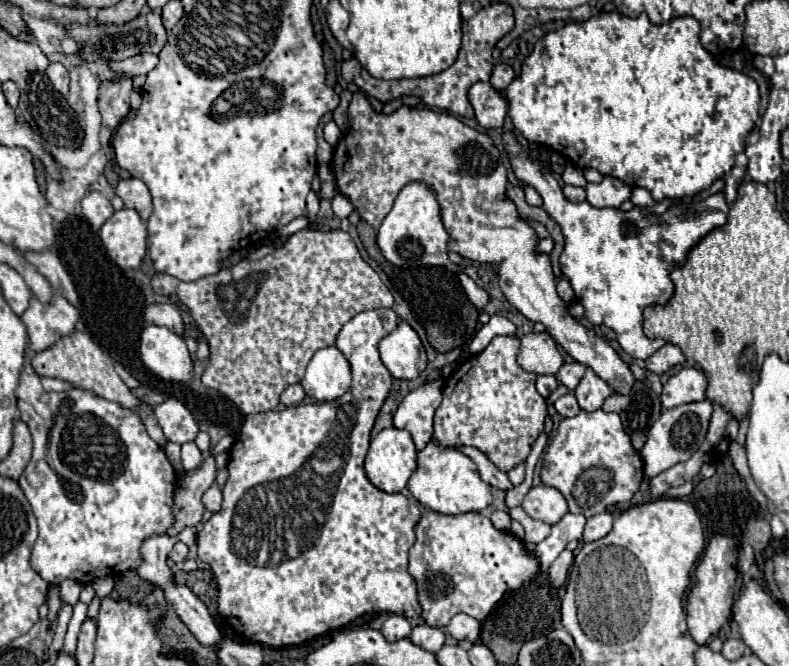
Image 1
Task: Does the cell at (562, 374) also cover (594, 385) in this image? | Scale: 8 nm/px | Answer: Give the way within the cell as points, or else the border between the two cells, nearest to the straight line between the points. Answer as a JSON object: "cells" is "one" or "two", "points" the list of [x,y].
{"cells":"two","points":[[573,391],[578,387],[580,380],[582,380],[582,378],[584,377],[587,367]]}

